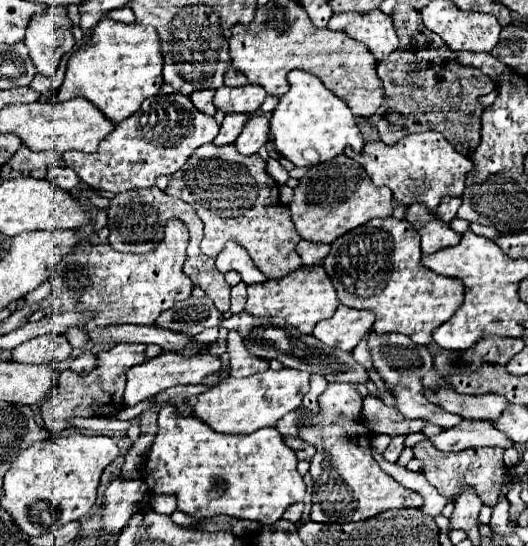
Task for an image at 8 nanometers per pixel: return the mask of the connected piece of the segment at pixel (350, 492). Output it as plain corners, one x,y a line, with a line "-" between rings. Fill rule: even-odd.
328,384
328,388
322,392
318,398
322,412
316,416
310,416
304,412
304,418
312,422
312,426
302,426
300,428
300,438
304,442
310,442
316,446
316,454
310,460
310,474
314,480
314,494
312,494
312,514
310,518
314,522
356,522
356,520
368,520
374,518
380,512
392,510
392,508
420,508
422,506
422,496
402,488
392,476
380,470
378,462
370,454
370,436
366,426
358,420
360,410
362,410
362,396
358,390
350,384

